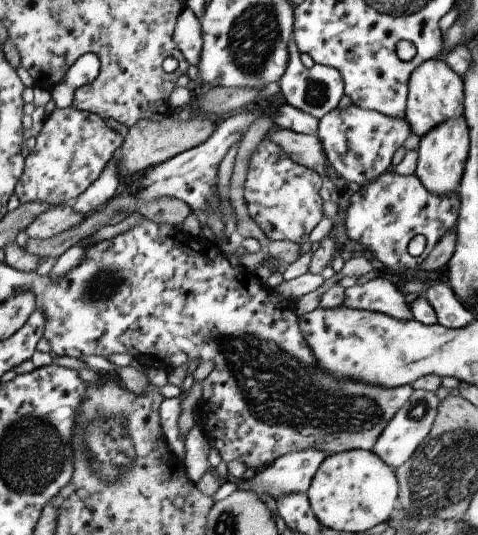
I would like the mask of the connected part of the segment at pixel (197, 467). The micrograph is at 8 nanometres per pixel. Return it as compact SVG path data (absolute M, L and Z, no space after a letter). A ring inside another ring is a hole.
M196 423L185 434L184 438L185 458L183 463L187 472L187 479L191 482L199 482L201 476L211 467L207 460L209 449L209 440L207 440L205 432Z

